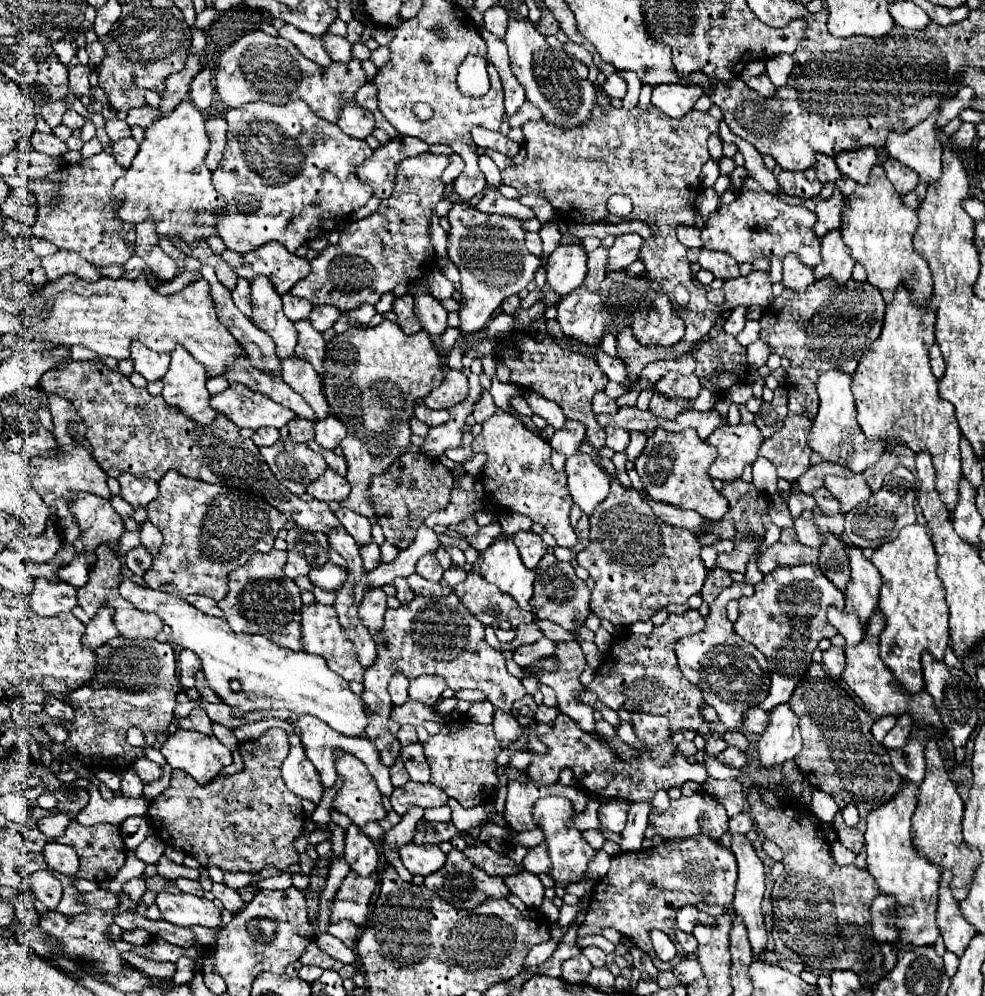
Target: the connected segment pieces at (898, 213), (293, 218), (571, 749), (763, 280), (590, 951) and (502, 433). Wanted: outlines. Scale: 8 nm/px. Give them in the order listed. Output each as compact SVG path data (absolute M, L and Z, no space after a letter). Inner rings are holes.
M875 165L867 185L857 183L855 193L845 197L845 211L841 213L841 235L845 245L851 249L853 259L863 263L867 269L867 281L883 293L885 303L891 303L899 283L905 283L911 289L913 299L919 305L927 305L929 293L933 291L931 271L923 255L919 255L911 243L917 229L917 213L901 203L901 195L897 195L895 187L891 187L885 178L887 176L882 165Z
M263 101L245 103L245 107L229 109L225 121L229 125L227 145L221 165L213 171L213 185L225 197L225 207L213 211L213 217L219 237L231 251L247 253L261 243L279 241L293 253L299 245L335 231L343 219L371 199L373 191L357 179L355 169L369 159L373 149L365 141L345 135L337 125L317 119L305 103L293 101L281 107Z
M559 713L551 733L541 737L541 741L549 747L549 753L533 755L533 761L527 767L527 771L531 779L537 779L541 783L547 781L553 783L559 779L559 771L563 767L569 767L573 769L577 785L581 785L581 789L597 797L619 797L625 801L647 801L659 789L681 787L685 781L703 783L707 779L707 769L703 763L689 763L675 749L675 745L669 743L671 731L669 731L669 721L665 717L649 715L649 713L633 713L631 725L635 727L637 737L647 745L645 751L631 749L621 739L609 741L585 733L577 723L573 723L573 719Z
M751 271L747 277L729 279L723 285L725 291L725 309L733 307L749 307L749 305L763 305L767 307L773 303L769 271Z
M585 947L583 955L591 961L593 967L603 967L605 965L605 951L601 951L599 947Z
M497 409L491 419L483 423L483 431L473 441L473 453L485 453L487 463L481 473L481 483L495 505L523 513L535 523L541 523L561 547L575 545L575 531L569 525L571 495L567 491L567 475L551 467L552 449L547 441L531 433L511 413Z

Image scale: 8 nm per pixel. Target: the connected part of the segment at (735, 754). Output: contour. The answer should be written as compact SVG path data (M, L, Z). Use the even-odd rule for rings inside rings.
M727 747L723 753L717 755L717 759L719 759L723 765L727 765L727 767L735 767L735 769L745 767L745 763L747 763L747 755L745 755L743 751L735 749L735 747Z

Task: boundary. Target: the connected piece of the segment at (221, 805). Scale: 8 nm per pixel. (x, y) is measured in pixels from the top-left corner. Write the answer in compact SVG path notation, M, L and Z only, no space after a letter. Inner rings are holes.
M275 727L259 739L241 743L239 751L245 769L235 775L219 775L207 785L199 785L185 771L173 771L169 787L159 797L151 799L149 805L149 819L155 833L167 845L187 849L185 853L203 867L215 865L225 873L259 873L265 865L289 869L299 863L299 855L293 851L293 839L303 831L305 813L301 797L291 793L281 779L281 763L287 748L289 742L285 730ZM205 841L217 845L211 847L213 853L203 853L209 851Z

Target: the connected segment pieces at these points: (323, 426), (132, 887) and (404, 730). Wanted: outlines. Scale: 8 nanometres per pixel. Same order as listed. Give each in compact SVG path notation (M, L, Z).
M327 415L325 419L321 419L321 421L315 423L315 441L317 441L321 447L325 447L325 449L335 449L335 447L339 447L341 439L343 439L345 435L347 435L345 425L343 425L339 419L335 419L333 415Z
M137 877L137 879L131 879L131 881L127 881L127 883L123 885L121 893L125 893L125 895L127 895L131 901L139 903L141 895L145 893L145 883L143 883L143 879L141 879L141 877Z
M403 725L397 733L397 739L399 743L405 747L405 745L411 745L411 743L417 743L417 733L415 733L415 727L413 725Z

